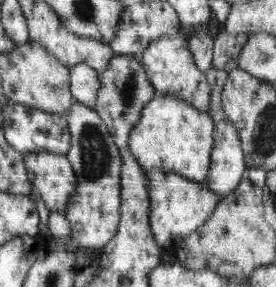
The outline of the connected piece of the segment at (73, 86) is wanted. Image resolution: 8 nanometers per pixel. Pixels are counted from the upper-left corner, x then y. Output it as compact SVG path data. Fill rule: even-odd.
M78 64L70 68L70 92L74 102L94 109L100 87L100 77L87 64Z

